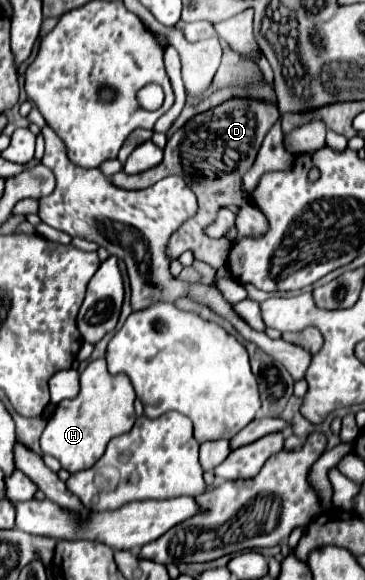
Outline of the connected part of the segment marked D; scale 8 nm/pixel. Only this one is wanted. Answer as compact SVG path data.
M237 97L237 99L229 99L205 113L199 113L195 117L191 117L181 129L177 129L169 139L167 139L167 145L163 149L163 161L157 165L157 167L151 167L149 171L143 171L143 173L137 173L137 175L125 175L123 171L113 175L111 177L111 183L121 187L121 189L145 189L153 183L157 183L159 179L163 177L169 177L169 175L181 175L187 185L193 189L193 193L197 195L197 201L199 201L199 209L197 213L187 219L169 239L169 247L165 249L165 253L169 255L169 259L175 259L179 257L181 253L185 251L191 251L193 257L197 261L203 261L207 265L211 265L213 269L219 269L221 265L225 265L225 259L227 259L227 251L229 251L229 241L219 241L219 239L209 239L203 235L203 227L213 223L215 221L215 215L221 207L227 207L227 205L243 205L243 199L245 199L245 191L243 191L243 173L253 165L255 161L255 155L263 143L263 137L265 133L271 129L271 125L281 117L281 123L283 123L283 133L289 133L291 129L295 129L301 121L309 121L307 119L295 119L291 113L285 113L281 115L277 105L273 101L259 101L259 99L247 99L247 97Z

